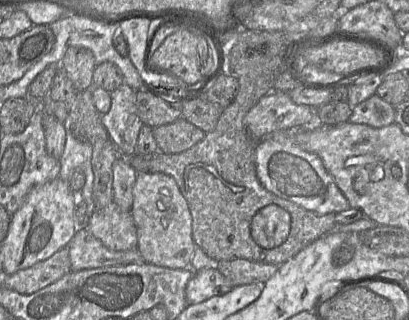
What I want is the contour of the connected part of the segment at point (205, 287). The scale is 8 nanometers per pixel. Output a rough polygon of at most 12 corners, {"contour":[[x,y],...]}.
{"contour":[[214,265],[194,271],[186,286],[188,304],[232,288]]}

